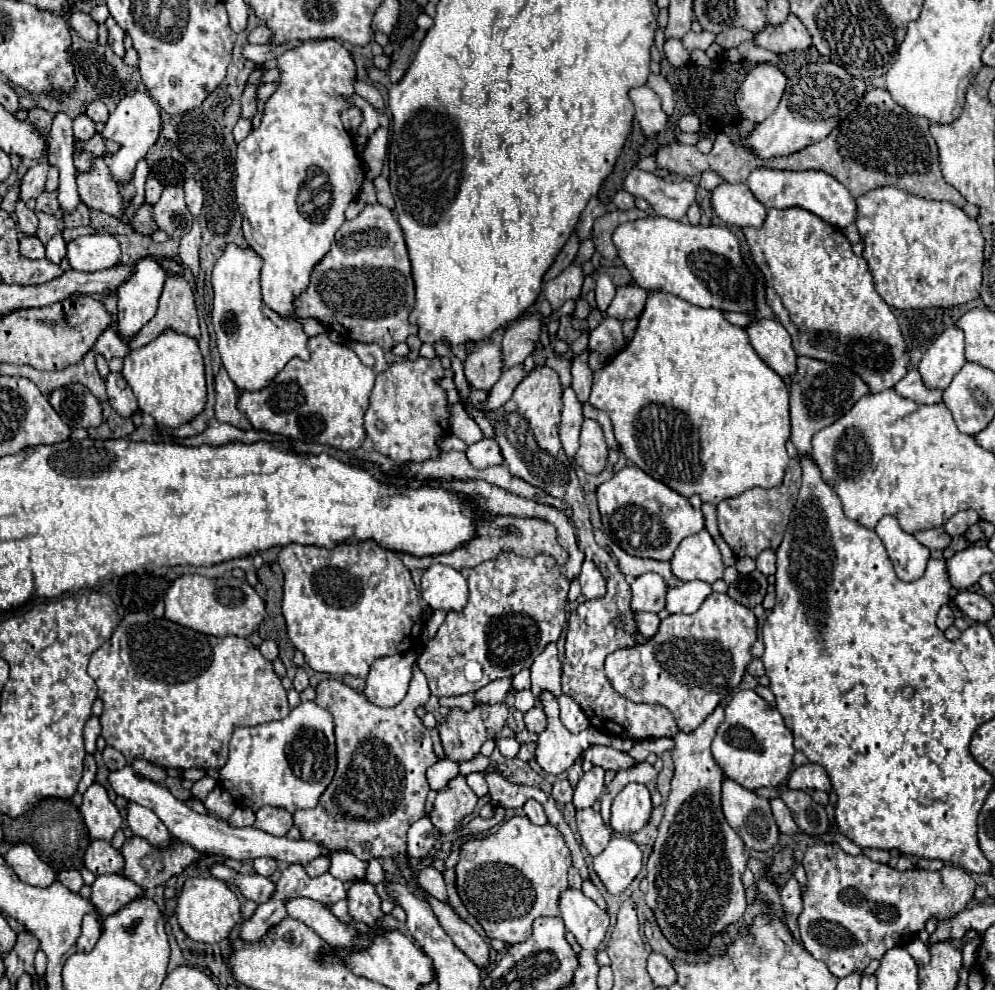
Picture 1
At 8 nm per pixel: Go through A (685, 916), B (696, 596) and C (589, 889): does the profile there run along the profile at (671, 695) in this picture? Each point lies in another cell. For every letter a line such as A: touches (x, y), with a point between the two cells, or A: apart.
A: touches (703, 720)
B: touches (695, 610)
C: apart

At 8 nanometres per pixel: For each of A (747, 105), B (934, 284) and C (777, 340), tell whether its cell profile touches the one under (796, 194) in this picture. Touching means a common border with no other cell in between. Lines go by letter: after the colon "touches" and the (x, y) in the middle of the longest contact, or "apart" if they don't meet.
A: apart
B: touches (856, 209)
C: apart

